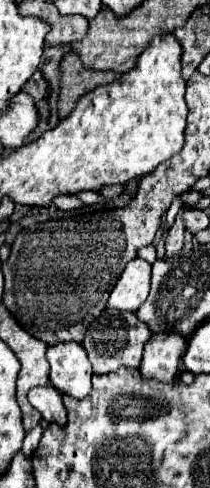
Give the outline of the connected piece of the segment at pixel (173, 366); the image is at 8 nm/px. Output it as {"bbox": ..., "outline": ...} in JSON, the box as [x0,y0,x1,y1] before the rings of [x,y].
{"bbox":[141,334,187,382],"outline":[[[177,334],[153,336],[149,344],[145,344],[143,362],[141,362],[141,378],[145,380],[161,380],[175,382],[181,370],[181,356],[187,348],[187,340]]]}

